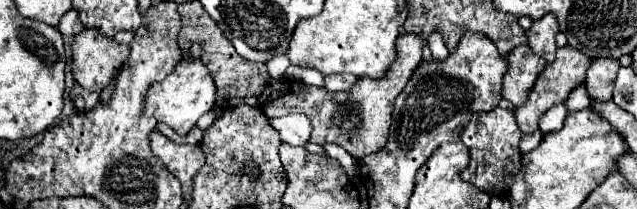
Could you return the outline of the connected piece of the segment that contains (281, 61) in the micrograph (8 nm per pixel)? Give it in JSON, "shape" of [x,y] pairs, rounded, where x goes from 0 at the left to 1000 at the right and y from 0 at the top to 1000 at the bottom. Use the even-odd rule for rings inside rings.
{"shape":[[[430,268],[430,287],[421,287],[418,316],[427,373],[446,373],[446,344],[455,316],[455,287],[449,268]]]}

